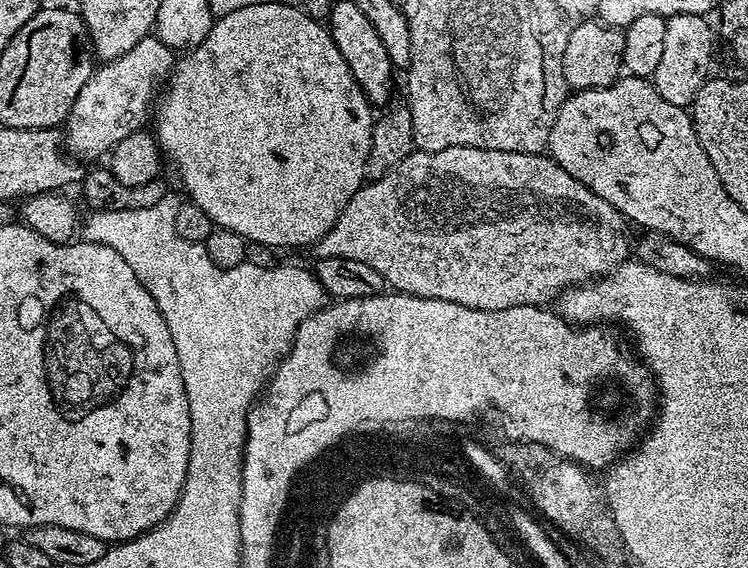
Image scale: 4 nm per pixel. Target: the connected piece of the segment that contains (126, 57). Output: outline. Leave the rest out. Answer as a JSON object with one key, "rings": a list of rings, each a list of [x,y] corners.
{"rings":[[[155,34],[142,38],[142,42],[138,42],[138,46],[134,46],[134,50],[126,50],[118,58],[93,67],[86,86],[82,86],[82,90],[78,90],[78,98],[74,98],[74,106],[62,128],[62,136],[67,147],[77,157],[88,161],[94,159],[95,156],[102,155],[103,152],[103,156],[111,153],[115,145],[126,138],[127,135],[141,131],[145,127],[144,119],[147,116],[149,119],[150,113],[153,111],[158,90],[165,87],[168,77],[172,74],[173,67],[173,49],[164,45]]]}

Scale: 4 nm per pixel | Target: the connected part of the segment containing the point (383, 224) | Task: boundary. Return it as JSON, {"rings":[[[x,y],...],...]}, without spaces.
{"rings":[[[450,146],[437,152],[421,152],[414,150],[394,170],[390,170],[382,178],[365,183],[346,202],[346,206],[338,214],[334,226],[314,245],[319,259],[342,258],[366,262],[381,276],[389,289],[404,292],[407,296],[422,298],[438,298],[442,302],[458,302],[458,306],[466,306],[474,310],[510,310],[510,306],[548,306],[568,288],[599,280],[613,272],[619,264],[623,264],[630,256],[630,240],[628,244],[629,221],[624,219],[610,202],[598,198],[578,178],[566,174],[562,166],[552,159],[551,155],[538,152],[511,152],[510,150],[482,150],[474,146]]]}

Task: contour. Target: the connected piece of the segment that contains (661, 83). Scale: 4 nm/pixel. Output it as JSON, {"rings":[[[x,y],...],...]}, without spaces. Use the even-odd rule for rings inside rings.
{"rings":[[[674,14],[666,19],[666,35],[664,36],[662,58],[658,61],[658,70],[650,77],[650,83],[666,98],[666,102],[671,102],[673,106],[687,109],[702,90],[705,80],[709,79],[708,67],[712,64],[712,36],[714,40],[714,28],[708,25],[709,21],[698,14]]]}

